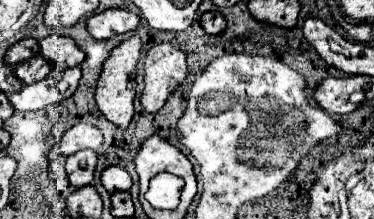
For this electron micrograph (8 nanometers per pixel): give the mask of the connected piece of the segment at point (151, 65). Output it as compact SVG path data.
M168 42L156 44L146 54L144 70L146 86L140 102L146 112L158 112L186 78L186 54Z

